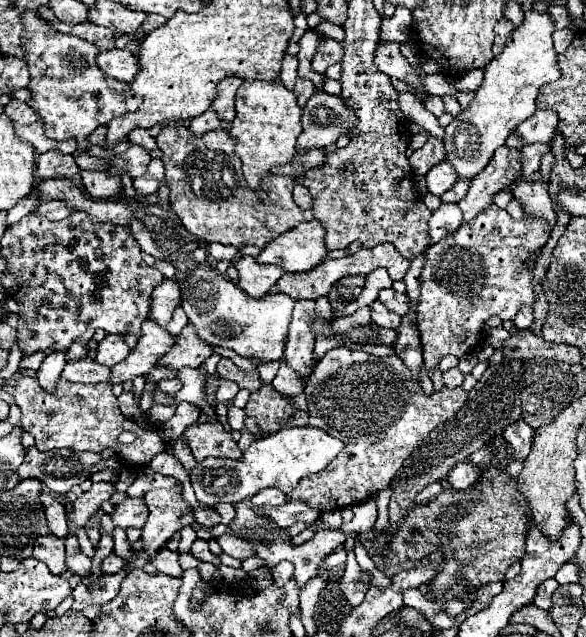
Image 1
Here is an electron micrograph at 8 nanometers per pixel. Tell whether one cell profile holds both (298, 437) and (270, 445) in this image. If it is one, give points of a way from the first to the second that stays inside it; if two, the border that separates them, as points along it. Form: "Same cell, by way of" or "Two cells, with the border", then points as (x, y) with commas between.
Same cell, by way of (284, 435)

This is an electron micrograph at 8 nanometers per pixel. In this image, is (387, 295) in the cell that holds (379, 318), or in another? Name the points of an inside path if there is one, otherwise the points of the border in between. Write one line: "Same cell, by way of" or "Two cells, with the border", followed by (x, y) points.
Two cells, with the border (378, 301), (381, 302), (381, 304), (384, 304), (389, 310), (395, 312), (395, 314), (399, 314), (399, 316), (402, 317)

